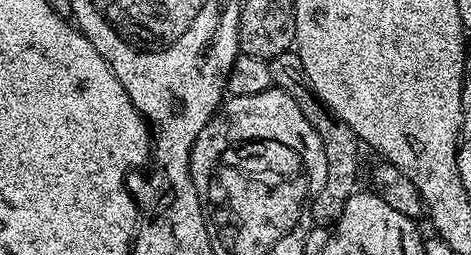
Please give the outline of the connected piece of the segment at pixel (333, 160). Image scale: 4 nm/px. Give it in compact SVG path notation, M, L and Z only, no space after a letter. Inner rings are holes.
M288 50L277 54L269 61L271 66L272 81L284 92L288 92L297 102L297 106L305 114L305 118L317 130L317 134L323 140L325 150L325 162L327 163L327 176L318 185L319 193L314 196L309 204L311 216L316 225L333 226L341 218L345 210L345 202L357 191L355 179L359 176L359 148L361 141L355 131L343 120L336 119L325 107L322 100L315 95L307 83L307 76L303 73L303 63L298 51ZM312 203L312 204L311 204Z

